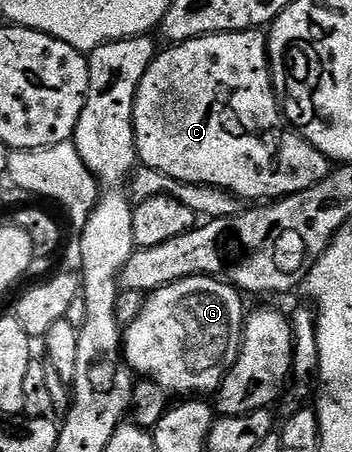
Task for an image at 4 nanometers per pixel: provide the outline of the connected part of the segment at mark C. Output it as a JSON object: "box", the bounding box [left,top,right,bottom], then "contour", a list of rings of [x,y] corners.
{"box":[133,28,333,204],"contour":[[[256,28],[254,30],[232,30],[229,34],[203,34],[199,38],[188,38],[185,42],[180,42],[178,44],[171,44],[166,47],[168,50],[160,49],[156,53],[155,59],[149,64],[149,68],[145,72],[145,76],[141,76],[141,84],[137,88],[137,96],[135,97],[135,107],[133,108],[133,120],[135,121],[135,147],[139,150],[138,161],[142,165],[153,168],[157,172],[161,172],[165,176],[169,176],[174,180],[174,182],[188,182],[189,184],[197,184],[198,186],[215,186],[218,190],[226,190],[235,195],[236,198],[240,200],[246,200],[248,198],[248,203],[259,204],[264,200],[278,200],[281,198],[287,198],[290,194],[296,194],[297,192],[305,192],[309,188],[313,188],[321,180],[325,180],[325,176],[331,173],[333,166],[328,158],[323,155],[317,148],[313,148],[311,142],[306,142],[303,139],[302,133],[300,131],[292,128],[287,119],[283,116],[283,111],[281,109],[281,103],[275,92],[275,82],[271,79],[271,57],[267,51],[267,34],[264,33],[262,29]]]}

